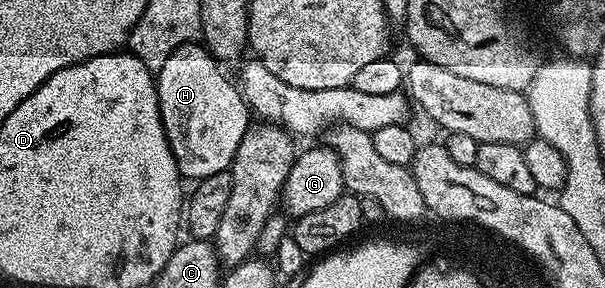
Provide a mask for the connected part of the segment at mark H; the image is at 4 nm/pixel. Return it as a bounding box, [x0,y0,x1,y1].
[155,42,250,180]

